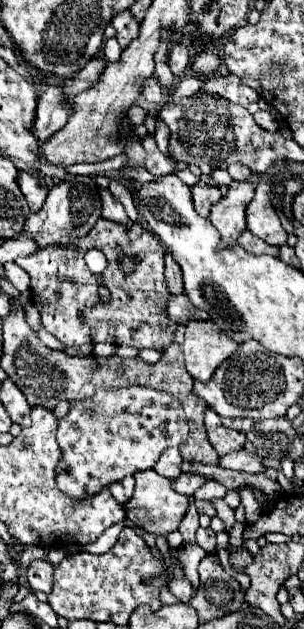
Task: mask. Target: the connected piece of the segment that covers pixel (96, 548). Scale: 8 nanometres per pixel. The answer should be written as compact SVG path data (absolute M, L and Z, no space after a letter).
M118 522L118 524L114 524L114 526L110 526L108 530L104 530L100 536L98 536L98 540L96 542L92 542L92 544L78 544L76 546L76 550L84 550L84 552L92 552L92 554L102 554L102 552L108 552L112 546L114 546L114 542L116 542L116 538L118 538L118 534L122 532L122 528L124 528L124 522Z

